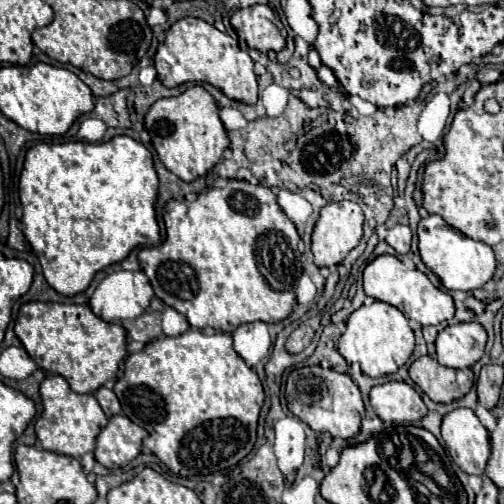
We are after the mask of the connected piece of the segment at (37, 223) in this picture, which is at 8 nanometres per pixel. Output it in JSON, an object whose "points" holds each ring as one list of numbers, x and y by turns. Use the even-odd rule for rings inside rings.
{"points":[[118,135,106,143,38,143,26,153,24,171,20,177,20,201,24,205,22,231,38,255,44,277,60,295,76,295,88,289,94,275,104,267,124,261,128,253,142,245,160,243,160,229,154,215,158,195,158,177,152,163,152,153,128,135]]}

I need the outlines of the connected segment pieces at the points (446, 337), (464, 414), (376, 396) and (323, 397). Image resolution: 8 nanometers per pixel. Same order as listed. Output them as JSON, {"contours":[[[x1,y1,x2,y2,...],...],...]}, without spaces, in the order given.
{"contours":[[[460,323,446,327,436,337,436,359,444,367,466,369,484,355,486,331,478,323]],[[456,409,442,421,442,439,452,461,468,475,482,475,490,459,490,437,472,409]],[[388,381,374,387,370,391,370,405,382,421,392,423,420,421,428,413,428,407,420,399,420,395,402,381]],[[302,367,294,369,286,381,286,401,288,409,308,423,314,431,330,433,332,437,352,439,360,431,360,421,364,417,364,403,358,387,346,373,338,373,334,369]]]}

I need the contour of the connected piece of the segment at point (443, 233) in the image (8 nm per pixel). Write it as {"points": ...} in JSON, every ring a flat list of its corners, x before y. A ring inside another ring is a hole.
{"points":[[438,215,424,217,418,225,418,239,420,239,418,249,420,249,420,257,424,265,440,277,444,289,474,291,474,289,482,289,494,277,496,259,494,259,492,247,484,245,482,241,470,239,458,229,452,229,442,217]]}

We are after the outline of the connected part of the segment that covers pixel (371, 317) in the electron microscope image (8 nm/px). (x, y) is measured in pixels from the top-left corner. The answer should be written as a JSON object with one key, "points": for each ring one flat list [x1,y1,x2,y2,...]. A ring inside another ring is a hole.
{"points":[[366,299,360,309,356,309,348,323,346,331,338,343,340,355,348,363,360,365,362,373,368,377,384,377,394,375,414,351,414,331,408,325,408,319,392,305,384,305,382,301]]}

